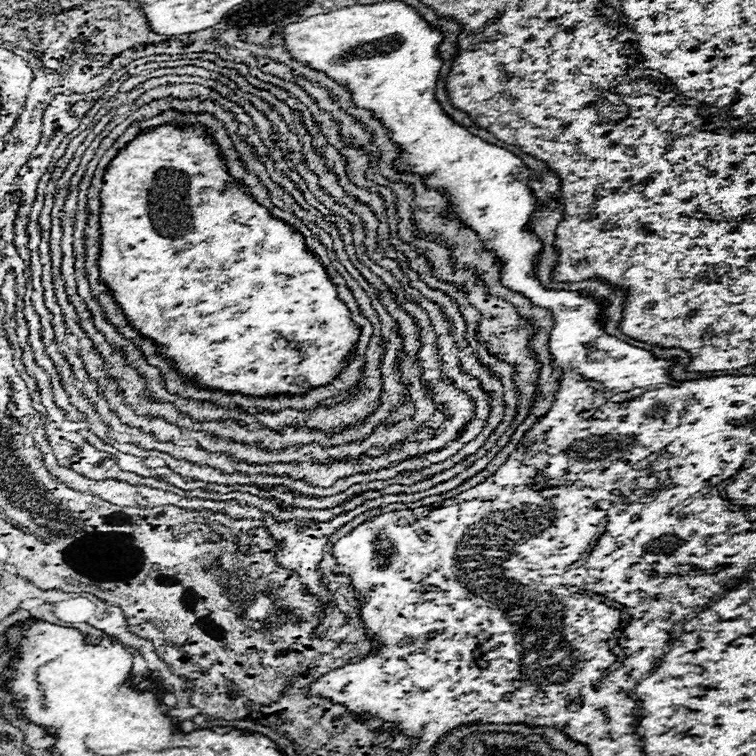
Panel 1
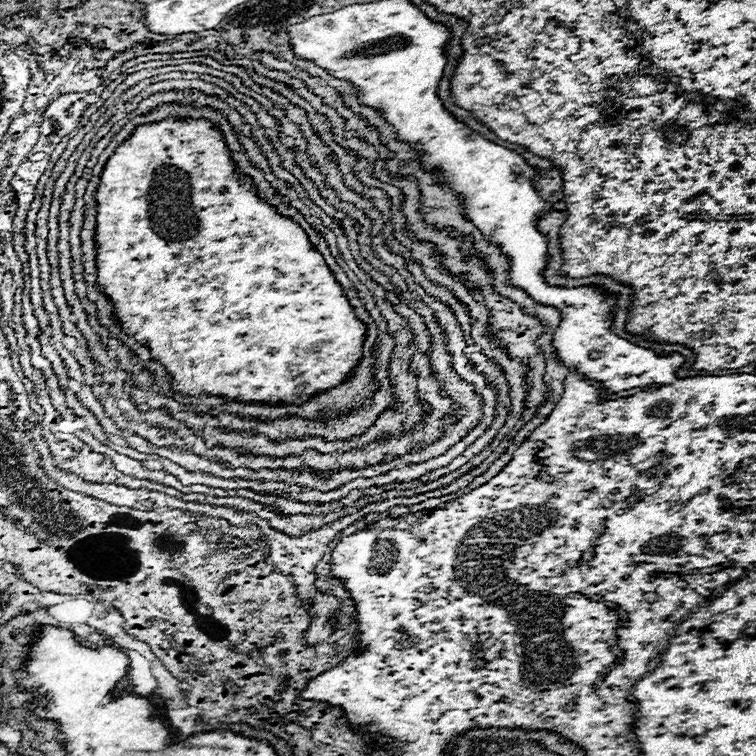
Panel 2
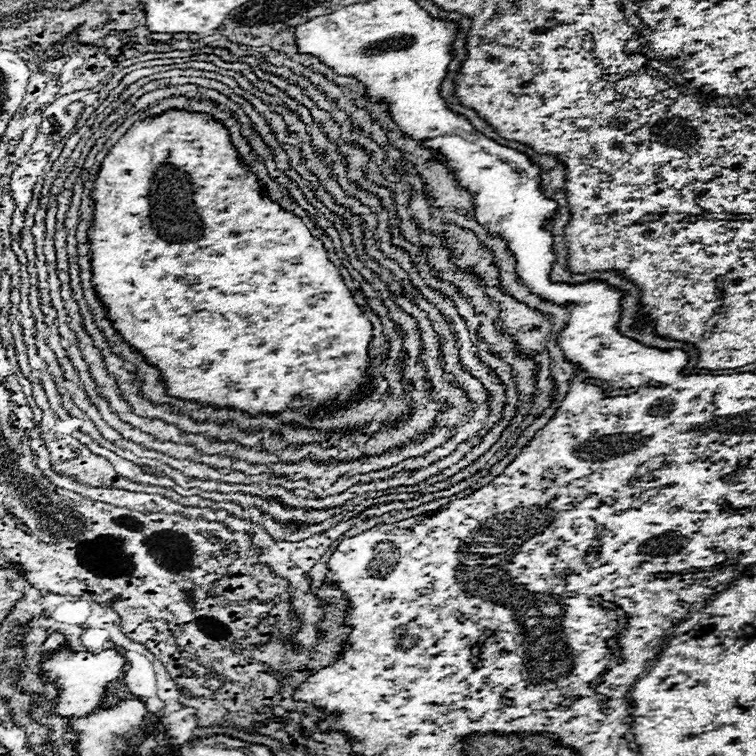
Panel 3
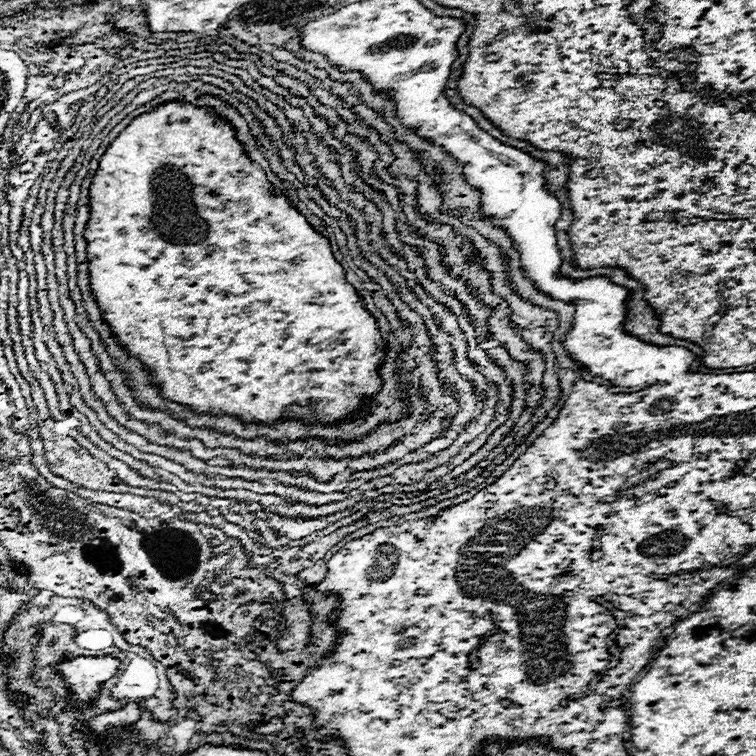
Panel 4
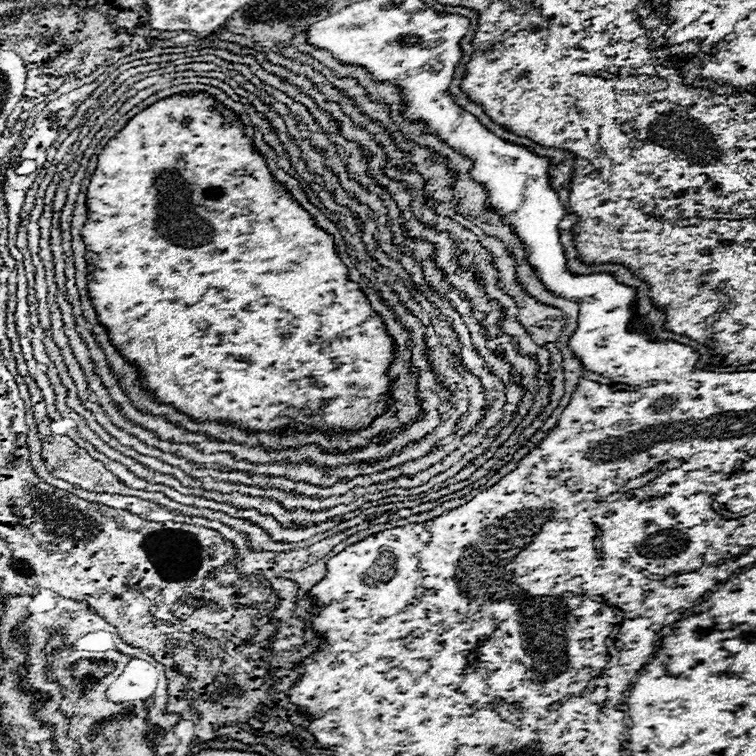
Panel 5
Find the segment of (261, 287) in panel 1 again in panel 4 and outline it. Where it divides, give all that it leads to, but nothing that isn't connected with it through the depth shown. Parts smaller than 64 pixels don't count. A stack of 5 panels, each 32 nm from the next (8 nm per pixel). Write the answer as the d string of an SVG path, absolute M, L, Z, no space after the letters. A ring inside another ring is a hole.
M176 102L164 104L158 110L138 116L108 146L90 186L90 222L86 226L86 242L92 270L92 292L96 302L100 302L100 310L104 310L104 318L108 318L108 324L116 330L118 342L154 372L154 384L160 386L162 396L168 400L188 404L194 412L236 414L246 422L272 422L284 414L300 416L306 422L324 420L322 414L326 414L326 420L330 422L348 416L382 386L378 368L384 360L384 350L376 346L380 340L376 320L370 316L356 290L346 284L344 270L332 258L328 240L316 234L306 218L286 204L284 196L272 194L264 172L248 160L242 146L234 140L232 128L204 108Z

